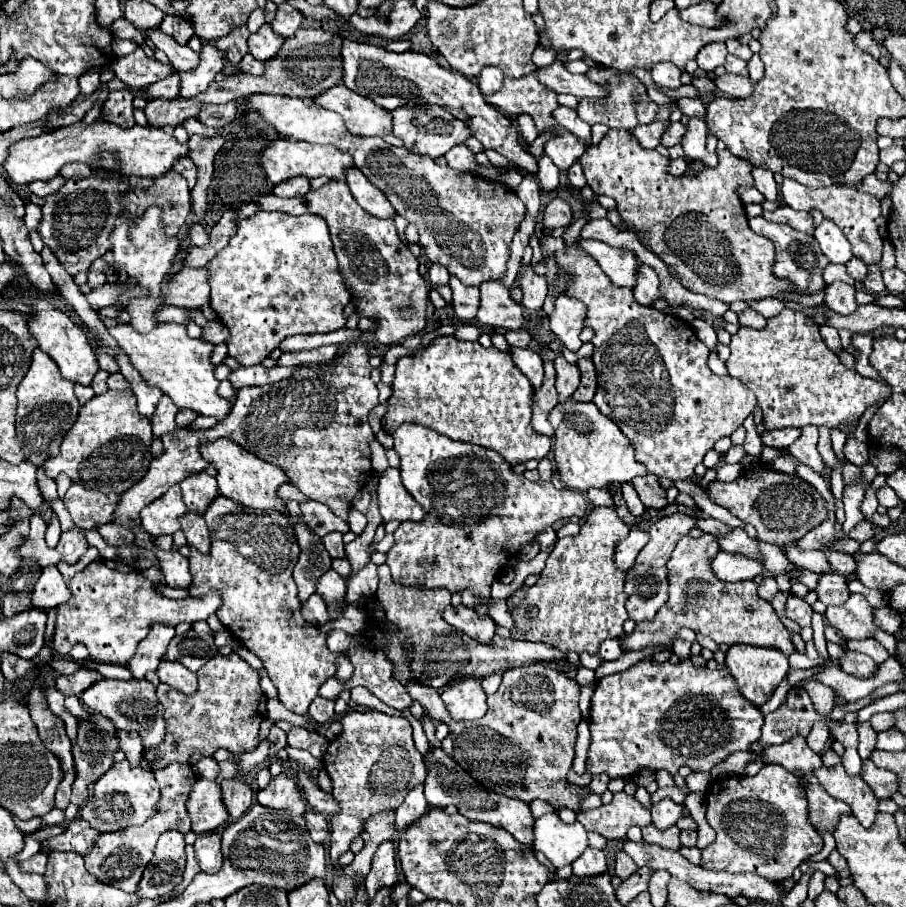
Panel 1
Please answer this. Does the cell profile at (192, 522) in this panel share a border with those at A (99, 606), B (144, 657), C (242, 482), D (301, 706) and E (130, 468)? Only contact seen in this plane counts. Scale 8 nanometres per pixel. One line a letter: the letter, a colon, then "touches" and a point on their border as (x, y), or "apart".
A: apart
B: apart
C: apart
D: touches (209, 538)
E: apart

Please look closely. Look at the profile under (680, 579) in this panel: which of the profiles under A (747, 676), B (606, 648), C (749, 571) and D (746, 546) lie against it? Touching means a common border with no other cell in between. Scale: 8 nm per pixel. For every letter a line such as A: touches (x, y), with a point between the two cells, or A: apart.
A: touches (761, 646)
B: touches (620, 644)
C: touches (724, 579)
D: touches (717, 542)

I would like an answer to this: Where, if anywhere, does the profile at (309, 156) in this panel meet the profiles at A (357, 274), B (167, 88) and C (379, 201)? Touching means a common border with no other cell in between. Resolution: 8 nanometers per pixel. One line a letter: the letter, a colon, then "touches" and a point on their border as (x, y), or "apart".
A: touches (338, 180)
B: apart
C: touches (346, 171)

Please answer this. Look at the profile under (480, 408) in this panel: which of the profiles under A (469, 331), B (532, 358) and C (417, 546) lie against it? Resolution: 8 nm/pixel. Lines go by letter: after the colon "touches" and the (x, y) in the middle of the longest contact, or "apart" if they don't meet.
A: touches (464, 339)
B: touches (521, 371)
C: touches (456, 439)

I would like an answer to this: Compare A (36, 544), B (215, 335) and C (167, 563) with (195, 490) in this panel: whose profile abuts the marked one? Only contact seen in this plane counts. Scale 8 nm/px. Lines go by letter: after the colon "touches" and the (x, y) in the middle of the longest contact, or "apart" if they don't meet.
A: apart
B: apart
C: apart

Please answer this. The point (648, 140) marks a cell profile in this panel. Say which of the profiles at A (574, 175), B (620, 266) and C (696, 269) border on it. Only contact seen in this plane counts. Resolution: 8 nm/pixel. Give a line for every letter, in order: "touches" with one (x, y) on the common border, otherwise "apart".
A: apart
B: apart
C: touches (639, 142)

